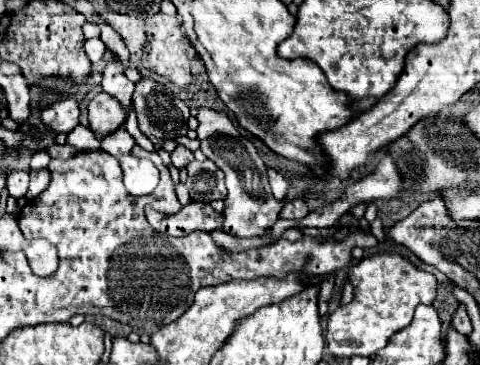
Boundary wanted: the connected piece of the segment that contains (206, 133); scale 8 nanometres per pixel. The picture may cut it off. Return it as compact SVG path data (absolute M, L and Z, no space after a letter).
M201 107L197 119L199 119L197 139L201 141L201 151L207 155L207 159L213 159L225 173L225 185L229 195L225 199L223 231L235 237L253 237L267 233L279 219L279 213L285 203L273 197L267 181L267 167L261 155L255 151L253 143L245 139L241 131L229 121L225 113Z

